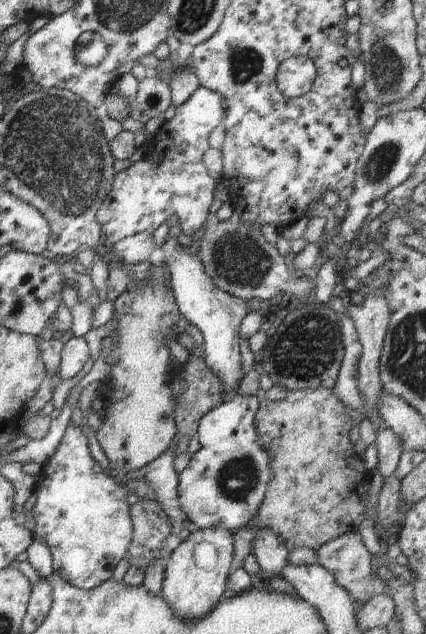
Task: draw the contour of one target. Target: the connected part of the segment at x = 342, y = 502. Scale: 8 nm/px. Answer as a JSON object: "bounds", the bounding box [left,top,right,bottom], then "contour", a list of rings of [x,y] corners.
{"bounds":[232,389,370,570],"contour":[[[314,389],[314,390],[297,390],[288,391],[286,397],[279,401],[268,401],[263,399],[258,402],[258,410],[255,414],[254,426],[256,427],[257,433],[261,438],[263,448],[266,450],[267,458],[269,460],[269,467],[271,470],[271,479],[267,482],[267,492],[262,502],[257,508],[257,526],[248,528],[238,528],[234,531],[234,561],[232,570],[236,570],[238,567],[242,567],[243,560],[253,552],[252,541],[255,537],[255,530],[260,527],[261,529],[270,529],[281,541],[288,550],[299,549],[300,547],[306,547],[313,551],[318,551],[319,548],[328,541],[338,538],[339,532],[348,533],[359,533],[358,526],[362,524],[364,518],[366,518],[367,511],[367,498],[370,481],[370,471],[365,467],[364,457],[360,457],[355,451],[353,444],[350,443],[350,430],[356,424],[348,415],[348,410],[338,400],[338,397],[330,389]]]}

